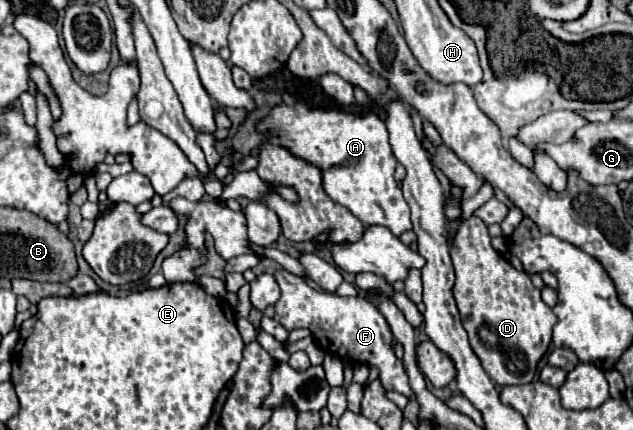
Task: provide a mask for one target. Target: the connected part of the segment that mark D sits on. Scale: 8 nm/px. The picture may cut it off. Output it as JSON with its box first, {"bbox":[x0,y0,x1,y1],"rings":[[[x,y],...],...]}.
{"bbox":[451,217,557,385],"rings":[[[469,217],[461,221],[459,229],[451,241],[451,261],[455,267],[453,297],[461,313],[461,323],[469,335],[469,345],[479,357],[483,369],[497,385],[527,385],[537,377],[537,365],[551,345],[551,329],[557,321],[551,307],[541,299],[541,291],[531,283],[529,275],[517,271],[509,261],[505,261],[493,247],[487,233],[487,225],[479,217]]]}

